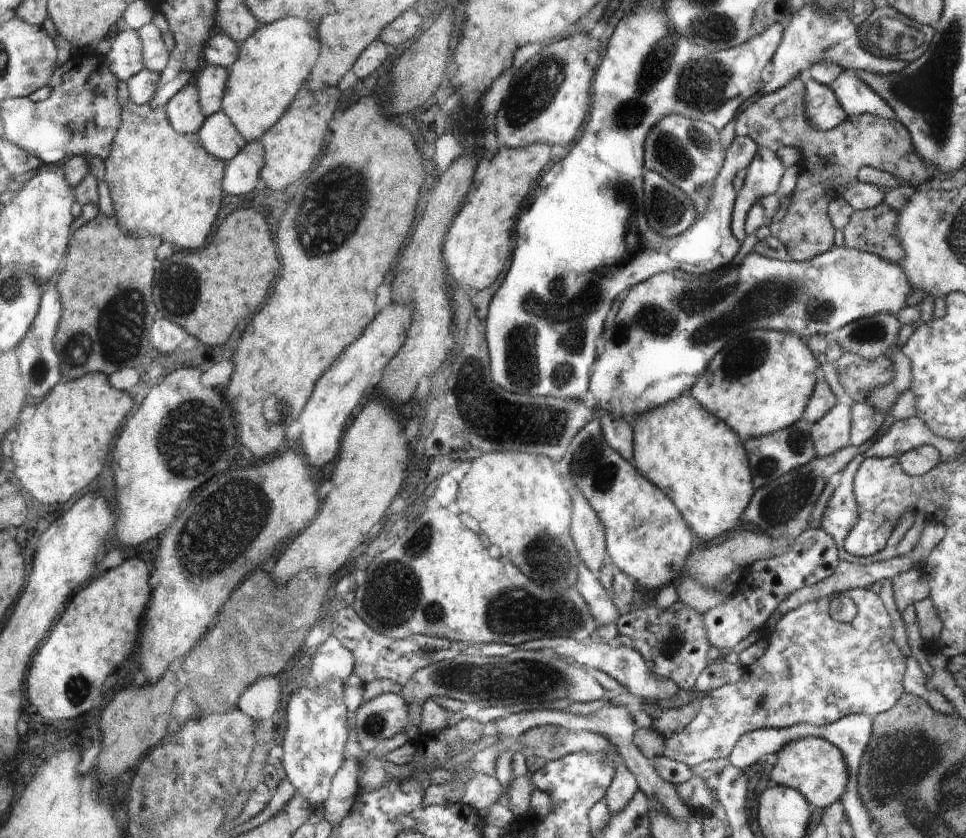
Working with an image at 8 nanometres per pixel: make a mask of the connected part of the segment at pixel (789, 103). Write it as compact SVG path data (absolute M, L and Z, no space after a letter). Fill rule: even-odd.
M796 77L795 79L791 79L788 84L785 84L782 88L779 88L777 91L774 91L773 93L768 94L762 94L758 95L758 98L755 100L752 100L752 103L744 110L746 116L747 116L747 125L749 128L749 137L756 142L756 144L760 148L776 148L776 144L794 144L803 155L801 166L805 166L804 170L800 170L800 176L798 175L797 183L788 190L788 193L791 197L791 201L789 202L789 207L787 208L787 213L779 220L779 221L770 221L766 225L766 228L768 228L769 234L772 236L776 236L782 244L786 247L786 250L788 252L788 256L790 256L792 261L809 261L810 259L813 259L815 256L818 256L819 254L822 254L823 252L826 252L827 250L830 250L833 245L833 238L835 233L835 228L833 227L832 221L829 219L828 216L828 205L832 200L834 200L836 197L840 197L840 194L842 194L851 184L855 185L856 183L860 182L858 174L859 170L863 167L874 167L881 171L886 171L887 173L893 174L894 176L900 177L906 184L912 185L915 188L923 187L926 184L931 184L935 180L936 174L938 173L938 170L936 170L935 166L933 164L930 164L928 161L925 161L924 159L921 159L916 153L915 148L913 145L913 142L911 141L911 135L908 132L908 129L898 120L892 120L892 119L885 119L876 115L871 115L868 113L864 113L861 115L852 115L844 119L839 125L836 125L834 128L831 128L830 130L823 131L822 129L816 128L814 125L811 125L811 120L808 118L807 110L805 107L805 96L806 96L806 87L804 86L804 83L800 80L800 78Z

